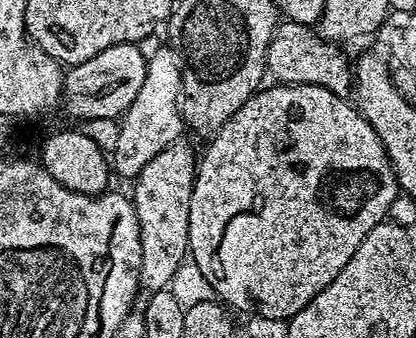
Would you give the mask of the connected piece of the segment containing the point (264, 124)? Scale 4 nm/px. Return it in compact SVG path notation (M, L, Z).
M284 84L266 85L264 88L251 95L247 104L223 124L223 128L212 138L208 139L205 155L200 155L197 163L197 175L193 181L191 192L191 212L189 213L189 254L191 261L199 268L199 272L206 278L213 289L214 295L226 307L234 306L245 314L258 314L261 318L282 318L288 320L294 318L343 268L347 268L347 260L355 256L355 248L363 244L367 232L375 228L381 222L386 221L391 200L399 192L397 177L393 171L391 160L383 148L383 140L371 128L371 124L361 115L352 101L338 96L322 86L311 84L299 84L298 86L286 86Z

